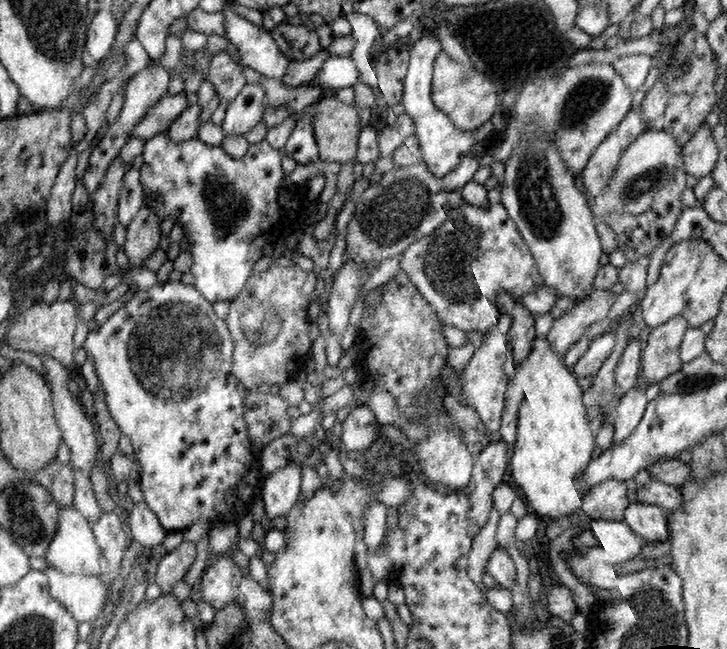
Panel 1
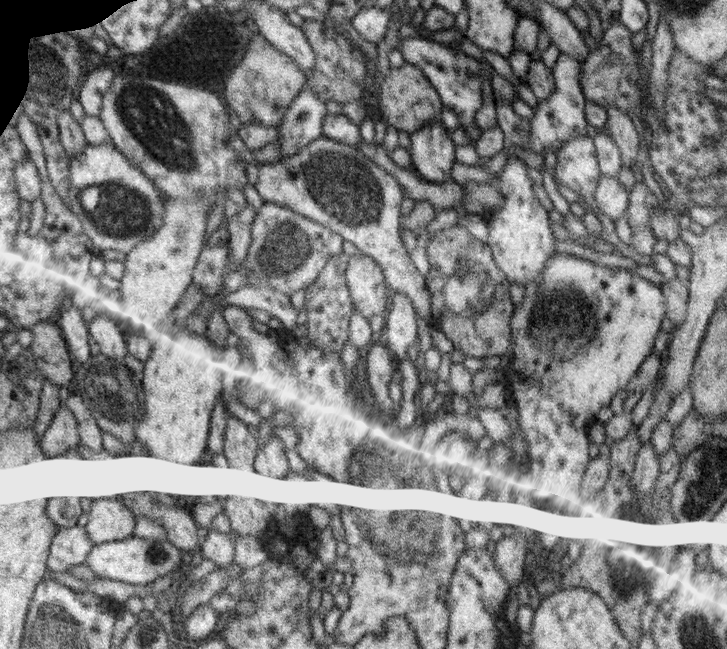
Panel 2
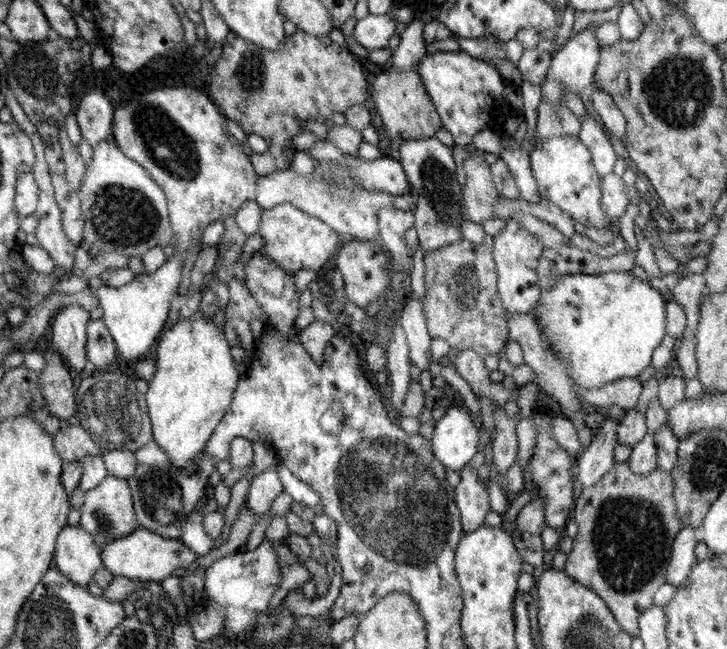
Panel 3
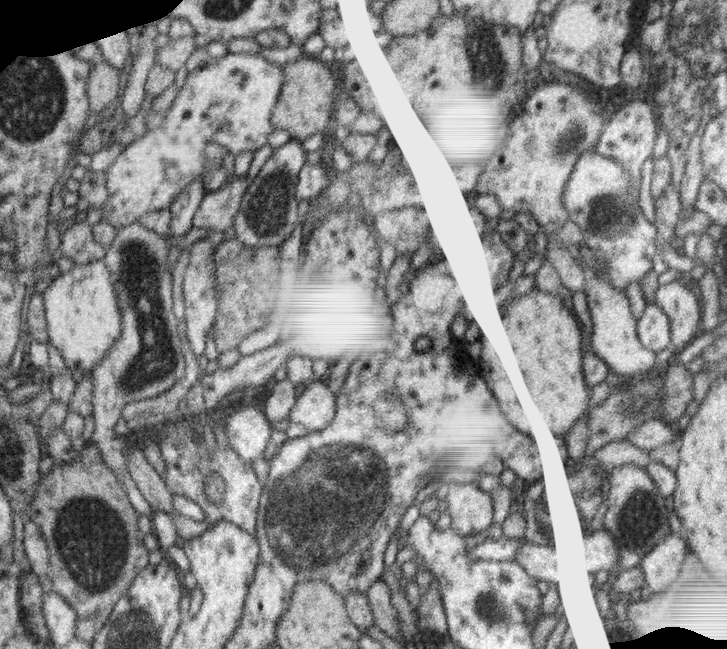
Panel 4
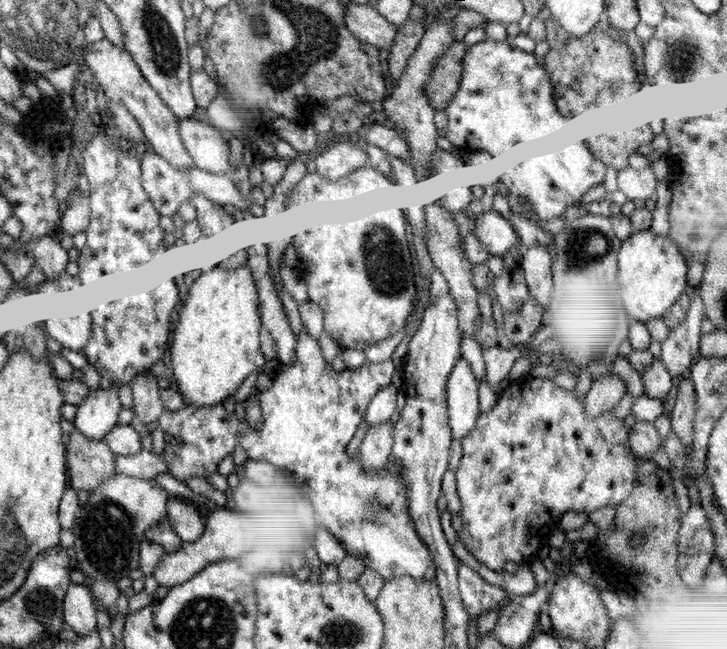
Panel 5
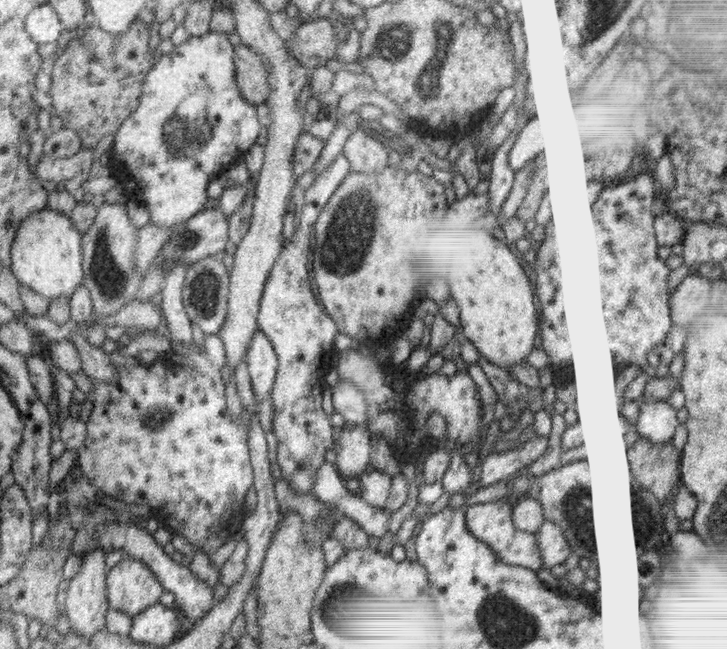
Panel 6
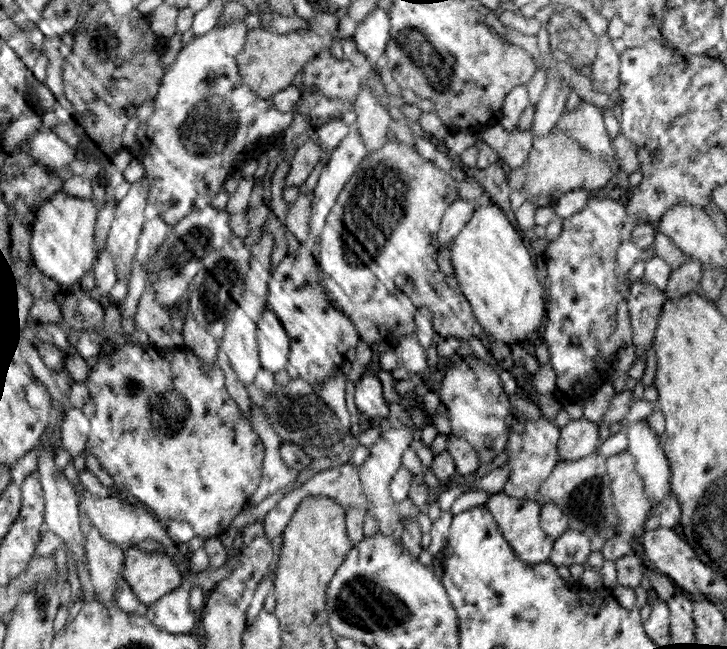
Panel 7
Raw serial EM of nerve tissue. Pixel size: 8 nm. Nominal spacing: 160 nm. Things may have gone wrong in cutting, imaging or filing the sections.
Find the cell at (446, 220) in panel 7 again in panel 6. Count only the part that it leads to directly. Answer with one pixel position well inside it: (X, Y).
(460, 214)

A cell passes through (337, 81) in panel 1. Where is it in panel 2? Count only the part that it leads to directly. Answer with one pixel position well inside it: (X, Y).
(456, 78)

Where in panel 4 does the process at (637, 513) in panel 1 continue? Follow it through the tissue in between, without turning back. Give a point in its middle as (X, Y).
(662, 567)

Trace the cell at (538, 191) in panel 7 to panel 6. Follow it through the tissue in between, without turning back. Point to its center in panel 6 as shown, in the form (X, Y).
(606, 160)

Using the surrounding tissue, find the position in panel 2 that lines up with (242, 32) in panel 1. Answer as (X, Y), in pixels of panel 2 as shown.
(495, 7)

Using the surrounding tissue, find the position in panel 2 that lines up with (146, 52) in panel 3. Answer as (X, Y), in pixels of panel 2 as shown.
(151, 47)

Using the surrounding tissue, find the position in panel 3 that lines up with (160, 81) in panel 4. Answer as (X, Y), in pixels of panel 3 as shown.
(551, 75)

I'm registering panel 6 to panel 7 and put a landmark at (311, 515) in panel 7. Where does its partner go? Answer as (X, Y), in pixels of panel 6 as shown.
(291, 517)

